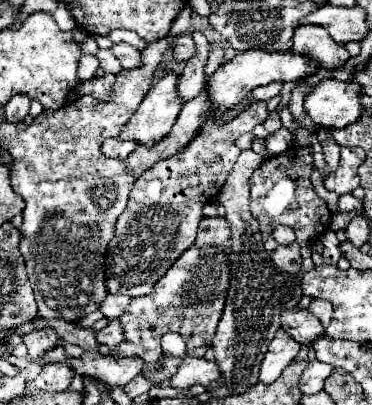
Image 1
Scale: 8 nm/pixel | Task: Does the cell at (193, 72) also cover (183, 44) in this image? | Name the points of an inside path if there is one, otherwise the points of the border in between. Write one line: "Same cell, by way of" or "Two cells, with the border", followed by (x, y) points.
Two cells, with the border (182, 66), (185, 64), (185, 62), (188, 62), (196, 52), (196, 46), (190, 32)

